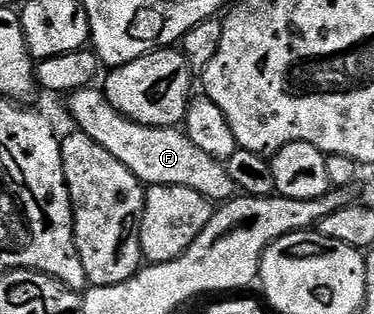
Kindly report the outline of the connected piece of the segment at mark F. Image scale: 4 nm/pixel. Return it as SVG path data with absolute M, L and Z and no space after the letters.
M94 89L75 90L69 95L70 114L78 125L75 127L92 140L96 140L96 144L100 144L104 152L112 152L112 156L116 156L116 160L120 160L120 164L124 164L124 168L128 168L128 172L132 172L132 176L136 176L139 182L146 186L192 188L192 192L200 192L200 196L204 196L211 204L229 202L235 197L236 187L232 176L229 175L227 163L223 159L208 156L208 152L200 152L200 148L196 148L196 144L192 144L190 137L181 129L173 126L145 126L139 122L133 122L128 116L112 108L112 104L101 89Z

